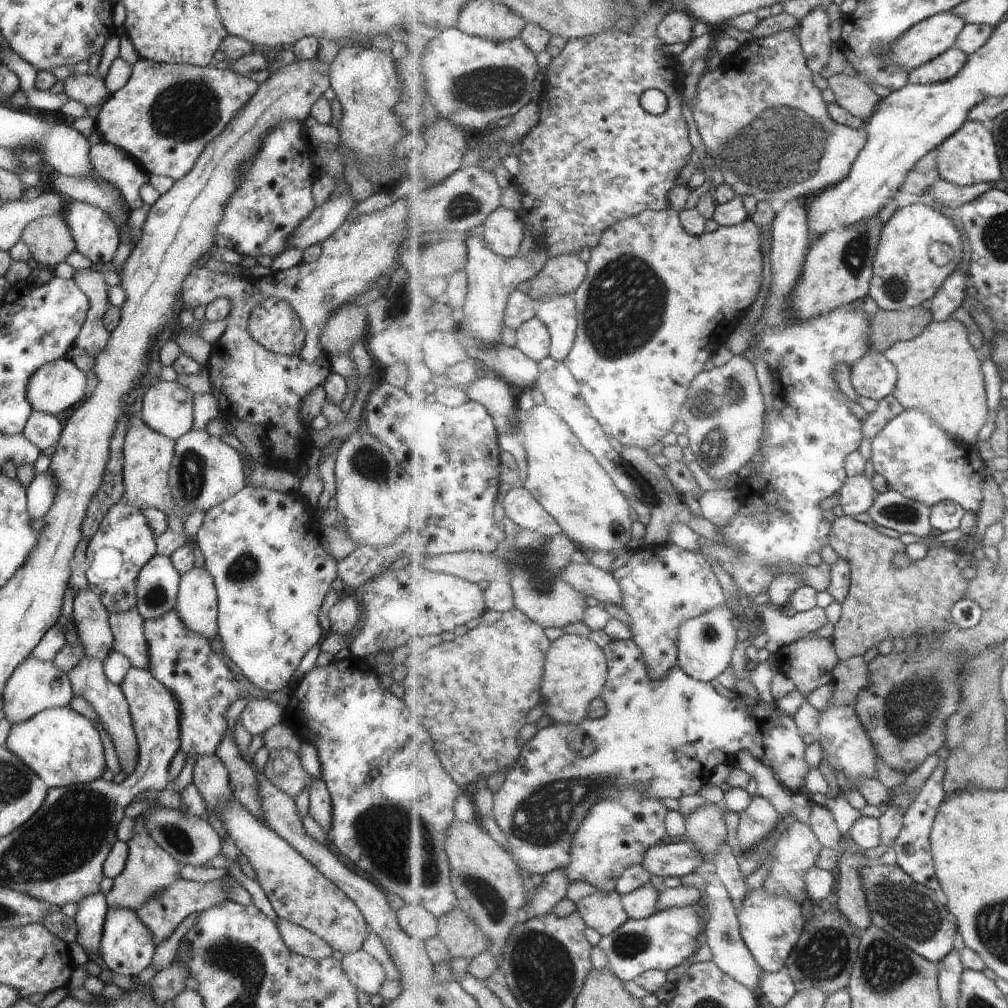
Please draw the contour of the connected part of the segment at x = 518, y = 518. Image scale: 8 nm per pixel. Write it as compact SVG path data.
M515 487L503 498L503 508L507 518L523 529L531 529L545 536L559 536L561 525L548 510L531 494L527 487Z

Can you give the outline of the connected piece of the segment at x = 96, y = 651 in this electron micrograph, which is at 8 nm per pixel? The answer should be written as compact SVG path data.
M89 589L78 592L72 600L72 620L78 642L88 657L102 662L113 650L112 632L108 625L108 610Z

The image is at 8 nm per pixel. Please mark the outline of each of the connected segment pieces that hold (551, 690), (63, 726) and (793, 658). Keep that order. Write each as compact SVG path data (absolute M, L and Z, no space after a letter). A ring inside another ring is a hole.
M566 634L552 643L545 678L543 678L543 694L547 702L547 714L553 723L580 723L589 717L589 705L604 693L608 681L608 657L605 651L593 640L584 635Z
M68 704L42 710L25 722L11 725L4 747L20 758L48 787L66 787L95 780L102 775L105 767L97 730L90 719L69 708Z
M811 636L811 638L801 639L795 641L790 645L782 646L775 654L776 665L779 670L787 676L793 678L793 682L797 684L797 688L801 690L801 694L809 696L813 690L833 684L833 669L839 664L840 658L838 657L836 648L832 641L828 638L821 638Z

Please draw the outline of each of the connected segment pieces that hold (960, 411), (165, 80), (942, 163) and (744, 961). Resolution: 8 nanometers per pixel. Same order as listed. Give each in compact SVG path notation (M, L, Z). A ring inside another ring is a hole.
M953 318L933 321L918 337L896 342L884 352L898 372L892 395L905 409L919 409L936 419L945 431L974 445L988 422L989 397L979 351L969 340L967 327Z
M138 57L132 64L127 82L111 93L100 106L93 132L103 141L124 150L149 176L160 174L174 181L180 179L197 160L205 145L221 133L229 119L240 111L257 90L258 79L215 66L200 67L187 63L158 63Z
M968 120L952 137L940 144L937 150L940 176L950 183L966 187L1003 178L997 141L989 124Z
M707 884L704 891L707 894L705 901L712 906L712 917L708 922L705 934L707 937L706 944L713 954L711 960L715 961L723 972L726 972L729 976L732 976L735 980L755 992L760 986L760 980L764 972L744 941L738 912L734 907L727 887L723 884L720 886Z

